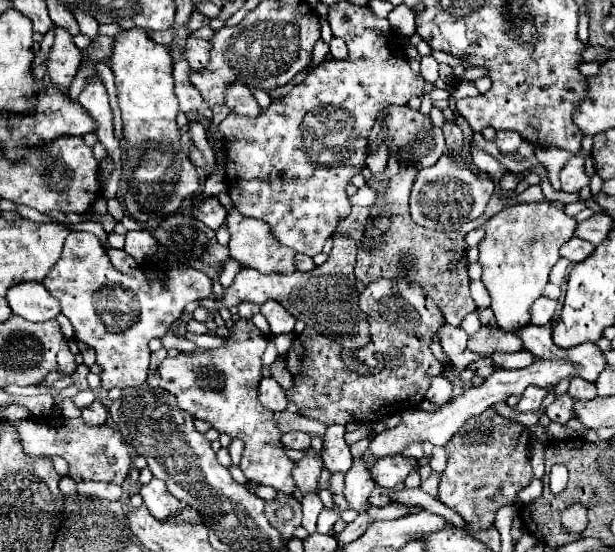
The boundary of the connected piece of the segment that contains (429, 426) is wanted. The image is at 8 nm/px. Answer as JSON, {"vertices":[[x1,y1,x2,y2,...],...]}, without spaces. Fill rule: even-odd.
{"vertices":[[542,360,542,362,534,362,526,368,518,368,518,370,496,370,494,374,490,374,480,386,472,386,472,388,466,388,460,396,452,398,448,404,440,406,438,410,434,412,426,412,426,410,406,410,402,414,402,422,394,428,394,430,384,430,382,434,376,434,372,438,372,444,370,444,370,452,374,454,374,458,382,458,382,456,394,456,398,454,404,446,412,444,412,442,422,442,422,440,428,440,432,442,434,446,444,446,460,428,462,424,472,418,472,416,478,416,482,414,486,408,490,408,492,404,496,402,502,402,506,400,508,396,512,394,522,394,528,386,540,386,540,388,546,388,550,384,558,384,562,378,566,376,576,376,576,370,574,370,574,364,566,362,566,360,558,360,558,362,550,362,550,360]]}

